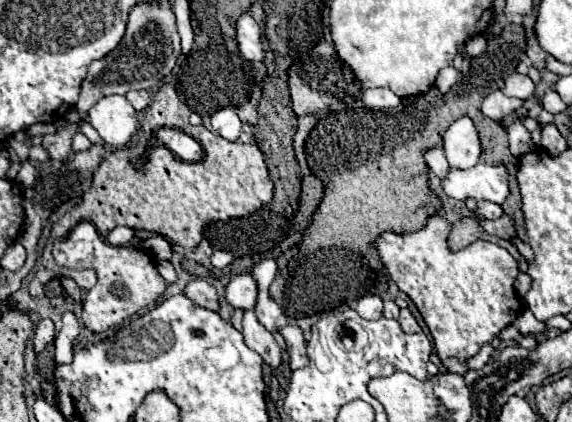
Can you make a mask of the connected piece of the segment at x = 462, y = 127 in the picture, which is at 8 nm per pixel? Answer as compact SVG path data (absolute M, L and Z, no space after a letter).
M468 116L456 120L444 134L444 152L450 168L466 170L480 160L478 132Z

